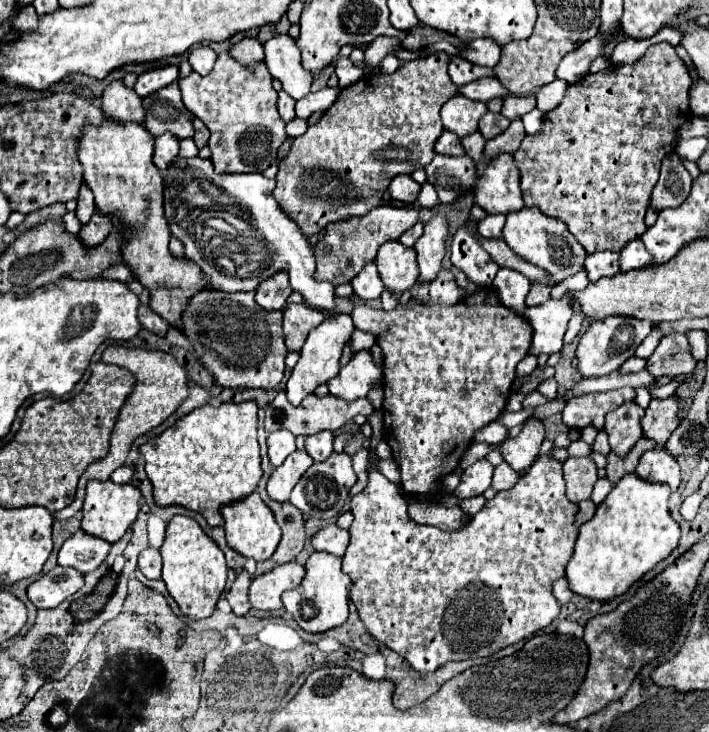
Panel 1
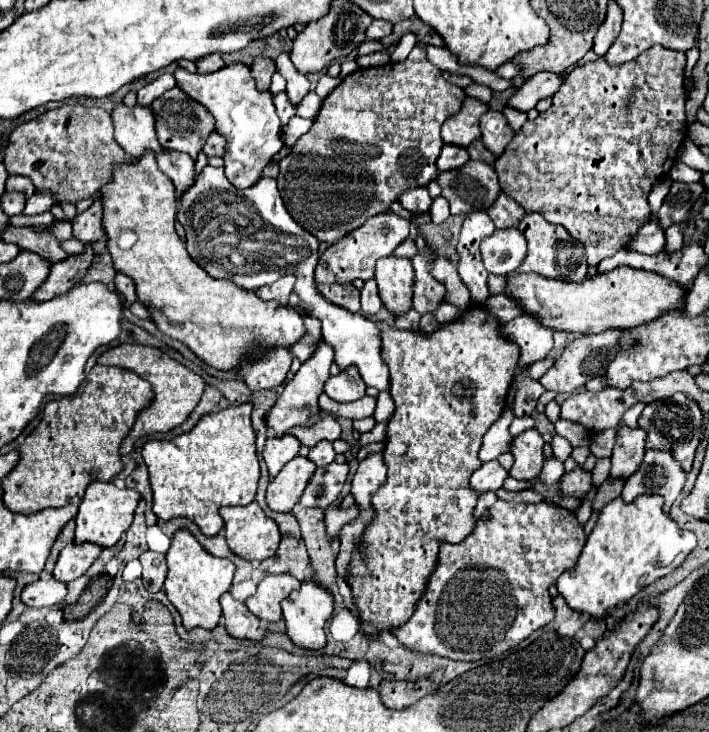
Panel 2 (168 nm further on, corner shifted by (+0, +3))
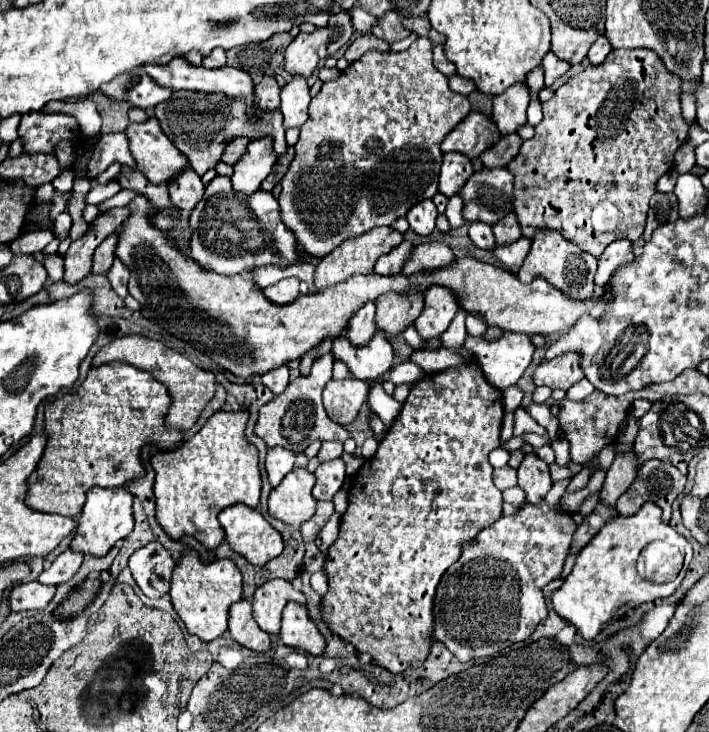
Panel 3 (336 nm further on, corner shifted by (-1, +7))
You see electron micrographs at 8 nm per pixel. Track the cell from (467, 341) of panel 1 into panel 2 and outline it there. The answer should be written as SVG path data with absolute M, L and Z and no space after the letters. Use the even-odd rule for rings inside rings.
M472 303L460 319L456 319L454 323L448 325L440 325L432 335L422 335L420 331L400 331L396 327L388 327L386 323L378 323L378 329L382 331L382 357L386 361L386 365L390 367L390 395L396 403L396 411L388 421L388 435L386 435L386 447L384 447L384 463L388 467L388 479L386 483L372 495L372 509L374 509L374 517L368 523L368 529L364 529L364 533L360 535L360 541L356 543L356 553L354 559L350 561L350 569L348 569L348 585L352 589L352 601L358 609L360 615L360 623L362 623L362 633L368 639L376 639L382 631L394 631L398 629L398 625L404 625L404 621L410 619L410 615L416 609L418 599L422 597L422 591L428 585L428 577L432 575L432 569L436 569L436 555L440 549L440 543L460 543L464 537L468 537L468 533L472 533L472 529L476 527L476 517L474 517L474 509L476 509L476 501L478 501L478 493L474 493L470 489L470 475L482 465L482 461L478 459L478 451L482 445L482 437L484 433L492 427L492 423L502 415L504 407L506 407L506 395L508 395L508 387L514 379L514 369L518 363L518 347L510 341L506 341L500 335L500 323L498 319L484 307L478 303Z

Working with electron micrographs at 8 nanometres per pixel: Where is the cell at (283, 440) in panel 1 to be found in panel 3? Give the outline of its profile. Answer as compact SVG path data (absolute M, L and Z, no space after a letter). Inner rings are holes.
M269 447L267 451L267 473L269 473L269 483L273 487L277 487L281 483L281 479L293 469L295 465L295 453L285 449L285 447Z

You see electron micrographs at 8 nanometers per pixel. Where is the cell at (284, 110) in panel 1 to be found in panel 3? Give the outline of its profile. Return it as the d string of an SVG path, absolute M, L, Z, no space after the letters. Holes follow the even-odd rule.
M173 91L169 101L159 103L153 109L155 117L161 123L161 129L165 135L173 141L173 145L187 157L189 167L203 175L207 169L215 167L215 163L221 157L221 145L225 141L231 141L233 137L261 137L271 135L275 141L277 157L285 153L285 129L283 129L283 115L279 109L269 111L267 117L261 117L261 111L257 109L259 125L245 125L245 101L229 101L229 97L221 95L207 95L201 91Z

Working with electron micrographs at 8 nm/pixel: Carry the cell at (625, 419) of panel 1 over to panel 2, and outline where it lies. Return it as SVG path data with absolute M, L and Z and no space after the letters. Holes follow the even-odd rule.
M622 427L616 435L616 445L612 453L612 469L610 469L610 479L612 477L624 477L628 479L632 473L636 473L640 461L644 459L646 453L646 433L630 427Z

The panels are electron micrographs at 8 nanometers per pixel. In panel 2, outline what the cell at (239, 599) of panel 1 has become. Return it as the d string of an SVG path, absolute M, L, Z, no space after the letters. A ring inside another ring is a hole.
M224 593L220 597L222 613L224 613L224 627L234 639L248 639L248 641L262 641L266 637L266 629L262 627L262 621L254 617L248 607L240 601L236 601L230 593Z

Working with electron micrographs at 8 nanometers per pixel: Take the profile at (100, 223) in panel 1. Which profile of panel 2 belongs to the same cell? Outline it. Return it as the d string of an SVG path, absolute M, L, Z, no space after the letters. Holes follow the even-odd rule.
M86 245L86 251L82 255L72 255L64 261L58 261L56 265L52 265L52 273L48 275L48 281L44 281L44 285L40 285L40 289L36 289L34 297L30 299L42 303L56 295L68 293L76 285L76 281L86 273L92 259L94 259L92 245Z

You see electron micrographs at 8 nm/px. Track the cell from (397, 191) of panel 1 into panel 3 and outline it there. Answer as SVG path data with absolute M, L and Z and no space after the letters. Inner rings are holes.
M423 199L421 203L413 205L407 213L407 221L411 229L419 235L429 235L435 229L435 217L437 217L437 207L431 199Z

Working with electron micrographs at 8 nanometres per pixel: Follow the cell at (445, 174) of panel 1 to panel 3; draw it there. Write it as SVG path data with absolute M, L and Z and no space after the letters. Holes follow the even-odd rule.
M483 167L481 171L475 171L459 191L459 197L465 201L463 219L493 225L505 217L505 213L513 211L511 193L513 175L505 167Z

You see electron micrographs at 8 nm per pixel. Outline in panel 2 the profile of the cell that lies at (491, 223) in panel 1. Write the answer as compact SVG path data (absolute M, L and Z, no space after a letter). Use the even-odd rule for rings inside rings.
M500 229L482 241L482 259L488 273L508 275L526 257L526 239L518 229Z

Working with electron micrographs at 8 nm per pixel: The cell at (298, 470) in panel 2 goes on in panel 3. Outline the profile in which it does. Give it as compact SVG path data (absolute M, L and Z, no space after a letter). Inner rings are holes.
M295 467L293 471L289 471L283 481L271 489L271 517L277 517L293 527L299 527L301 521L307 521L315 509L315 499L311 495L313 483L315 475L309 473L305 467Z

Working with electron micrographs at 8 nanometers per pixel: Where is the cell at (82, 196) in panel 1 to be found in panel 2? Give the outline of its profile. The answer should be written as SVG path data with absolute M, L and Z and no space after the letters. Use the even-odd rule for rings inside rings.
M96 201L88 211L80 213L72 221L74 239L82 243L96 243L106 237L102 225L102 201Z

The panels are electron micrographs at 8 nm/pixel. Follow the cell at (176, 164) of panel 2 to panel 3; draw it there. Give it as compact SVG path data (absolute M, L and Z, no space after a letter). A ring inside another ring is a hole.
M185 167L177 175L173 175L173 179L167 183L167 189L171 195L171 203L181 211L189 213L193 205L203 197L205 185L191 167Z

